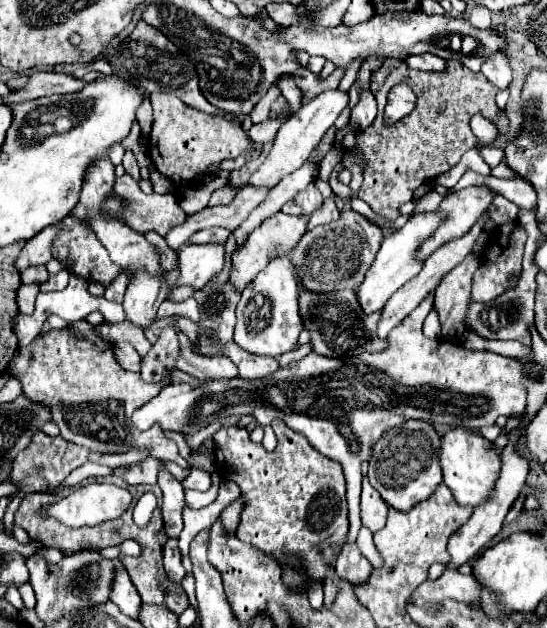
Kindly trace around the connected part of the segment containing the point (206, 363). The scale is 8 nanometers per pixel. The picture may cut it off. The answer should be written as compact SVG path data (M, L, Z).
M178 333L180 339L180 353L176 357L176 367L198 377L200 381L212 381L212 379L234 379L238 377L236 365L228 361L228 357L200 357L198 353L192 353L190 339L184 333Z

